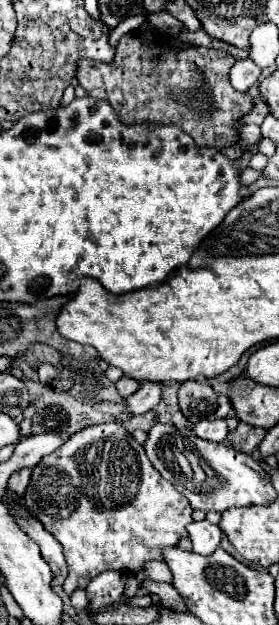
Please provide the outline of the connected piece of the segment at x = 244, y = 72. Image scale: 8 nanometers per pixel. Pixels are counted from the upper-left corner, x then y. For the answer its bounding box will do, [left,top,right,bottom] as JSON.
[230,59,260,91]

